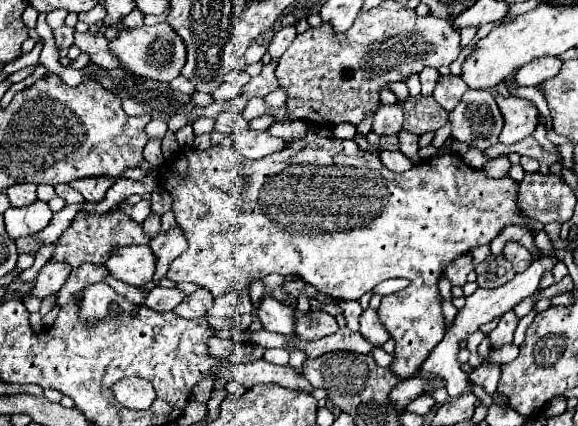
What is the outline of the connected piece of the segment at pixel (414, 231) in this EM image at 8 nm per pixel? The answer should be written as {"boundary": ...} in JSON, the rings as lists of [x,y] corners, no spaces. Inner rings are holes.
{"boundary":[[[310,125],[310,131],[304,139],[298,141],[290,141],[286,143],[288,147],[268,155],[264,159],[246,159],[242,157],[238,151],[234,151],[232,147],[210,147],[206,151],[196,151],[196,149],[186,149],[186,151],[178,151],[176,157],[172,157],[168,163],[164,161],[158,167],[158,175],[160,175],[160,185],[172,195],[172,213],[176,217],[178,227],[182,229],[186,241],[188,241],[188,249],[170,265],[168,271],[168,279],[172,279],[174,283],[196,283],[202,289],[208,289],[214,297],[232,293],[232,291],[244,291],[250,287],[252,279],[264,279],[270,273],[278,273],[278,275],[296,275],[300,279],[304,279],[308,285],[316,287],[318,291],[324,291],[330,297],[338,297],[338,299],[356,299],[360,295],[364,295],[366,291],[374,289],[380,281],[384,279],[392,279],[392,277],[402,277],[402,279],[410,279],[410,285],[398,293],[386,295],[382,297],[381,304],[377,309],[378,316],[383,325],[388,329],[388,333],[394,337],[396,341],[396,359],[392,361],[390,369],[394,369],[394,373],[402,375],[402,377],[410,377],[414,371],[418,371],[418,365],[422,365],[422,361],[426,361],[426,357],[432,353],[434,345],[438,345],[438,341],[442,341],[444,337],[444,317],[442,317],[442,297],[438,293],[438,277],[442,273],[442,267],[450,261],[454,261],[456,257],[460,257],[462,253],[470,251],[474,245],[484,245],[490,243],[504,225],[508,223],[516,223],[516,225],[524,225],[522,217],[516,213],[518,205],[516,205],[516,193],[518,193],[518,183],[512,181],[510,177],[504,179],[488,179],[482,171],[468,167],[458,155],[436,155],[428,161],[422,161],[418,165],[414,165],[410,171],[404,173],[392,173],[386,171],[380,163],[378,153],[374,151],[364,151],[356,145],[356,141],[342,141],[342,139],[324,139],[318,135],[316,125]],[[240,177],[248,179],[248,187],[242,187]]]}

